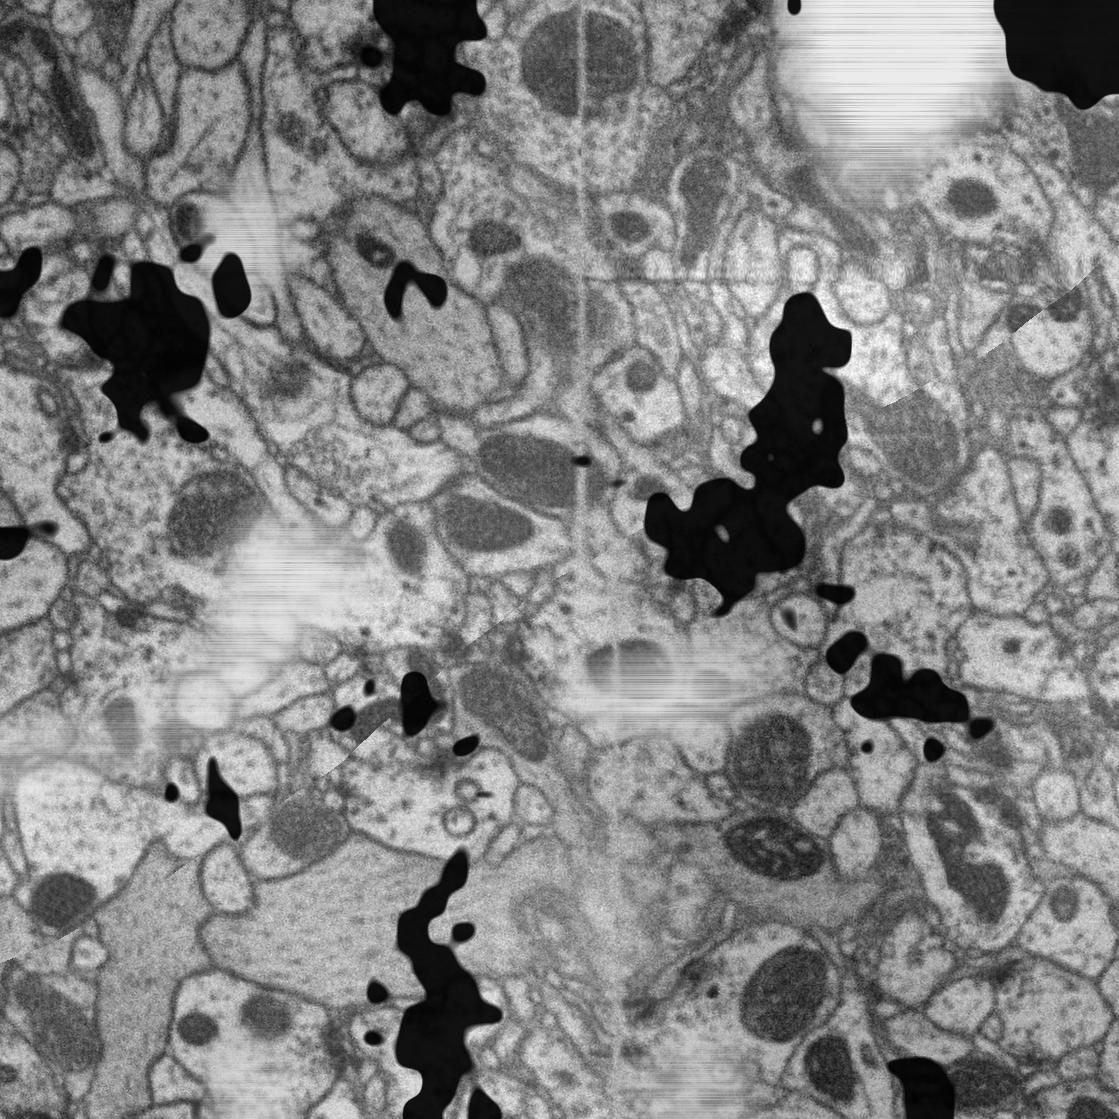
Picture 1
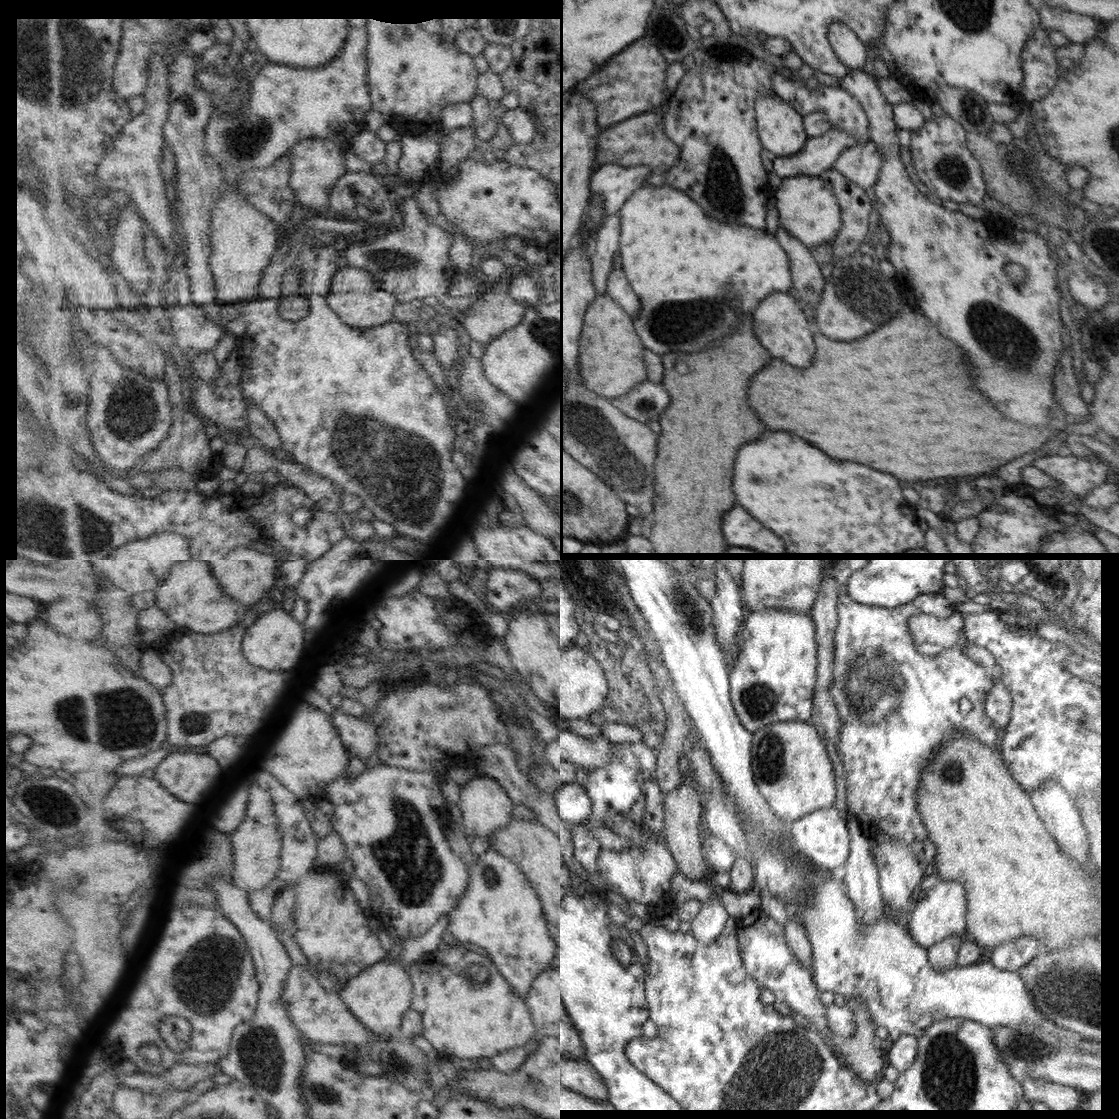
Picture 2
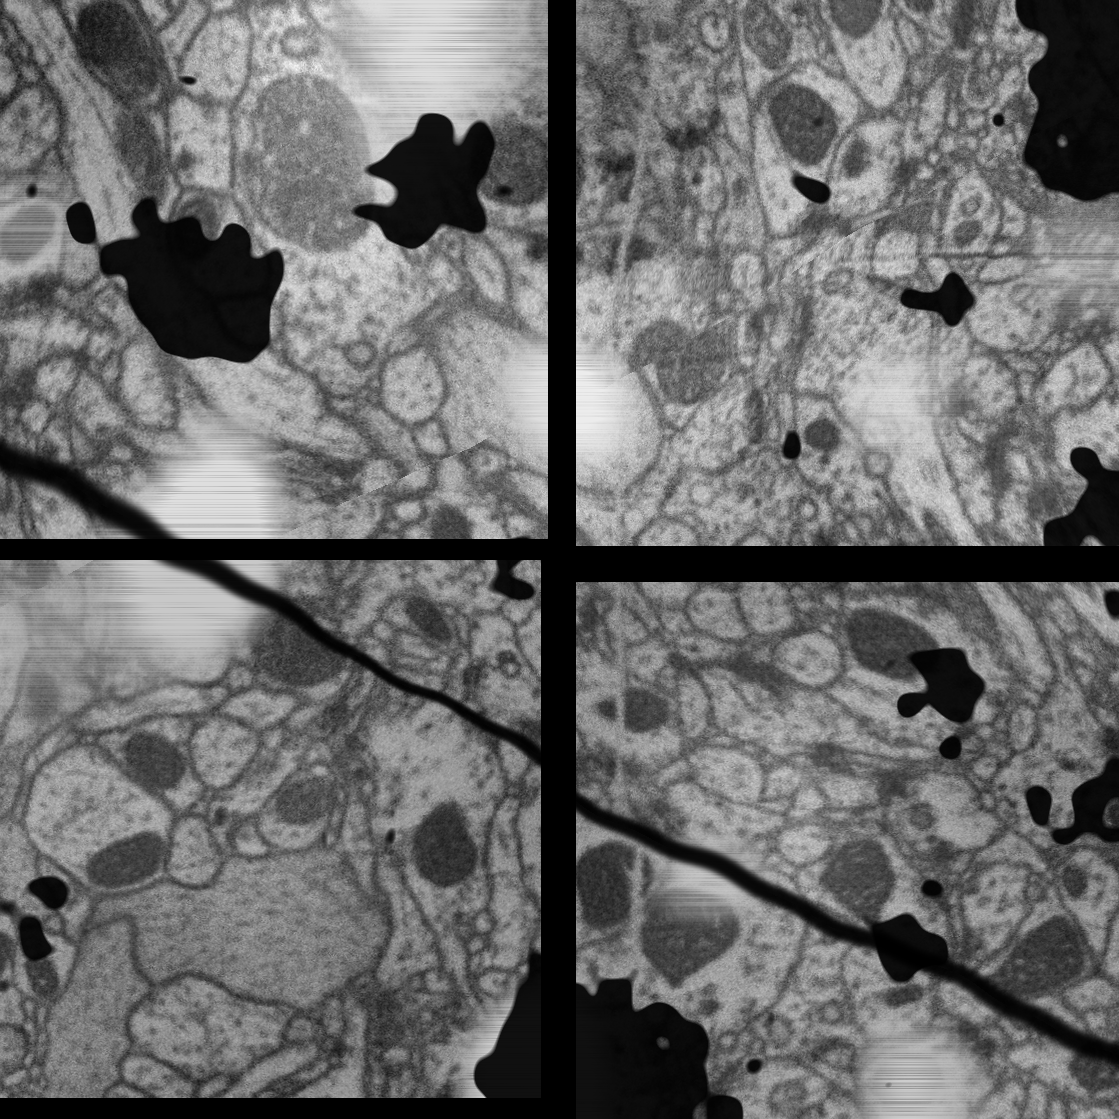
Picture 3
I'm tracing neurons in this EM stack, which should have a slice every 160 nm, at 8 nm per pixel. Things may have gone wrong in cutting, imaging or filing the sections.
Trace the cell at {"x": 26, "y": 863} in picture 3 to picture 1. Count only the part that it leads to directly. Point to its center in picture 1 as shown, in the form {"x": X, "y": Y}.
{"x": 7, "y": 946}

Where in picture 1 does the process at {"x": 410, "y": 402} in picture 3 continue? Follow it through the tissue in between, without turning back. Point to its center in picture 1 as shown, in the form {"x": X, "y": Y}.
{"x": 375, "y": 391}

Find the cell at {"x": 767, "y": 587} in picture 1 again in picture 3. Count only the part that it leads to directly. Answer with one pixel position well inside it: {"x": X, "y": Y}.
{"x": 716, "y": 611}

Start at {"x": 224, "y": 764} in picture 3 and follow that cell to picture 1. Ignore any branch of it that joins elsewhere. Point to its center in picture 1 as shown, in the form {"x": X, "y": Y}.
{"x": 228, "y": 764}

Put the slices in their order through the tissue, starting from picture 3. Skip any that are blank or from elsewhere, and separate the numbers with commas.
3, 2, 1

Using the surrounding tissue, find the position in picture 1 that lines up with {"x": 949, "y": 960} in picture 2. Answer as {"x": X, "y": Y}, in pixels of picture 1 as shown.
{"x": 406, "y": 435}

